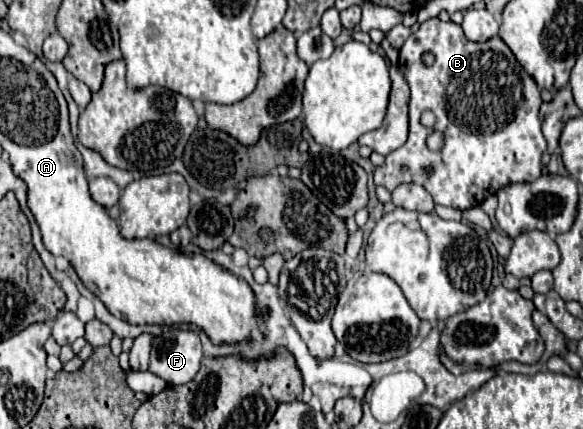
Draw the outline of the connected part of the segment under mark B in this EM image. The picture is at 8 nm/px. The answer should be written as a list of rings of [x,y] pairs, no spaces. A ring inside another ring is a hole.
[[[438,17],[428,19],[406,39],[404,47],[400,49],[400,71],[404,73],[412,91],[410,135],[400,149],[386,155],[386,163],[382,167],[376,167],[376,185],[384,185],[388,191],[394,191],[402,183],[420,183],[434,197],[436,205],[464,211],[480,205],[488,195],[498,193],[510,183],[532,183],[542,175],[540,157],[546,151],[546,139],[542,135],[542,121],[538,115],[542,105],[540,89],[500,37],[488,39],[486,43],[472,43],[464,37],[460,25],[452,21],[444,23]],[[424,53],[434,55],[432,65],[422,61],[420,55]],[[424,111],[432,111],[436,115],[434,127],[424,127],[420,123],[420,115]],[[432,129],[446,135],[440,153],[434,153],[426,147],[426,137],[432,133]],[[402,165],[408,169],[402,171]]]

